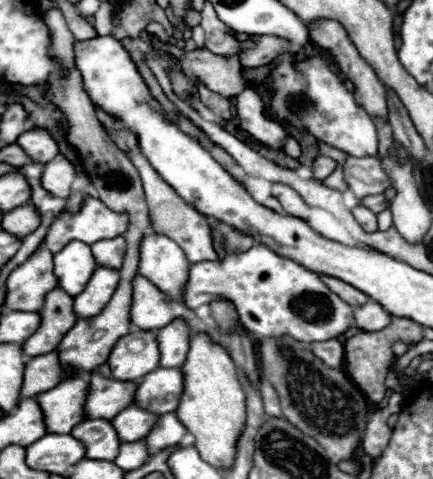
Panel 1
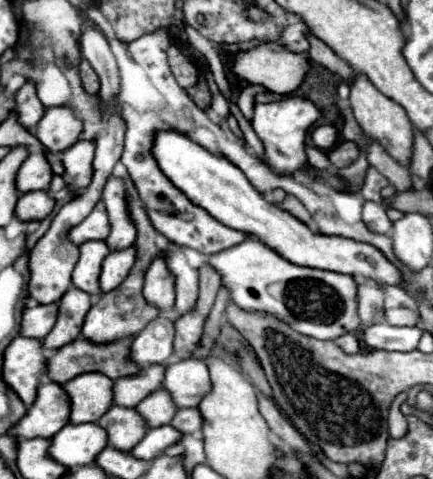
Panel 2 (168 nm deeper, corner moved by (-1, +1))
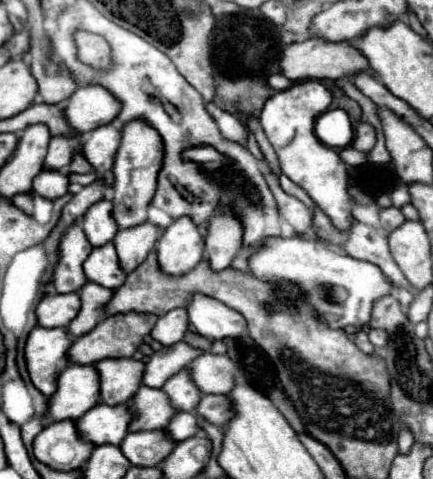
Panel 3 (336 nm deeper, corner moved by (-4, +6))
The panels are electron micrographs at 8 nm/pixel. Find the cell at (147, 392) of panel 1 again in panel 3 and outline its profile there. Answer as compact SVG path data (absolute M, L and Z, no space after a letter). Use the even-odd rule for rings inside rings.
M199 354L187 364L189 376L201 394L227 394L235 382L233 362L219 354Z

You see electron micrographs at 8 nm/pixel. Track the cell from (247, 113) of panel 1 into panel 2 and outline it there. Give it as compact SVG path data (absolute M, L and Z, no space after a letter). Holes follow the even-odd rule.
M286 97L284 101L264 103L254 107L254 119L252 127L266 149L266 163L276 171L276 175L292 175L296 171L308 169L308 157L304 155L306 147L306 131L312 127L312 123L320 117L320 107L314 105L306 97Z

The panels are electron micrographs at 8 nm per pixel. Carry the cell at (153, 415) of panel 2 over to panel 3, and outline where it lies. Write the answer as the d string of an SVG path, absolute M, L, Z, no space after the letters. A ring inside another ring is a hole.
M181 370L175 376L171 376L163 384L161 390L167 394L169 404L177 412L191 412L201 398L199 390L195 390L195 386L191 386L191 378L187 378L187 370Z

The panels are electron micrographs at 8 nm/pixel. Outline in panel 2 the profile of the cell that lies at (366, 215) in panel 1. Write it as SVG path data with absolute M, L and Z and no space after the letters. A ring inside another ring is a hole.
M366 201L364 211L362 211L362 221L370 231L376 233L390 233L392 231L392 221L386 215L386 209L380 203Z

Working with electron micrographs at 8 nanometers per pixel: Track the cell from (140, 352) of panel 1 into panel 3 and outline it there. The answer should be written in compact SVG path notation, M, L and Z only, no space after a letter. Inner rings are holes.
M175 308L163 316L159 316L157 324L151 330L151 338L157 340L161 346L169 348L177 342L183 340L187 332L187 310L185 308Z

